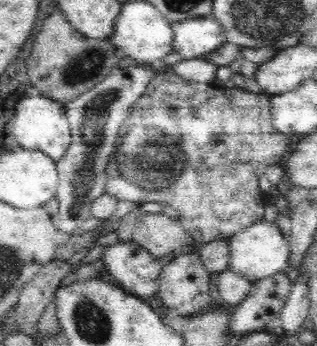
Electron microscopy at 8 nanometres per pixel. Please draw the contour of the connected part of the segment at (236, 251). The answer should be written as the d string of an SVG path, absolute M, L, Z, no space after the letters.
M262 219L228 238L228 250L230 255L228 268L256 282L258 279L272 278L276 272L284 271L289 262L291 246L280 228Z

